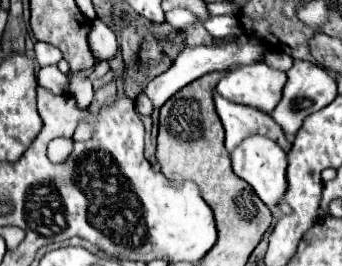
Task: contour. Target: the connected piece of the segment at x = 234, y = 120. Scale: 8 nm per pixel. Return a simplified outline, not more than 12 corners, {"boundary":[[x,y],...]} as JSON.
{"boundary":[[214,92],[216,112],[232,152],[246,136],[264,134],[286,152],[282,128],[256,108]]}

